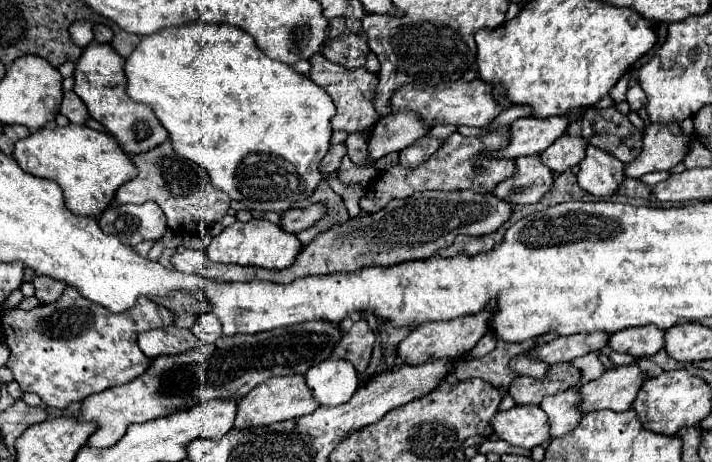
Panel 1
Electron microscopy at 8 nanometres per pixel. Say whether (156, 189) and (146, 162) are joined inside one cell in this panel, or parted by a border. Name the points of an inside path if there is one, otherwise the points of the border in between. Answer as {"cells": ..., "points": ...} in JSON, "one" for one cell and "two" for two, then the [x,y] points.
{"cells":"one","points":[[152,176]]}

